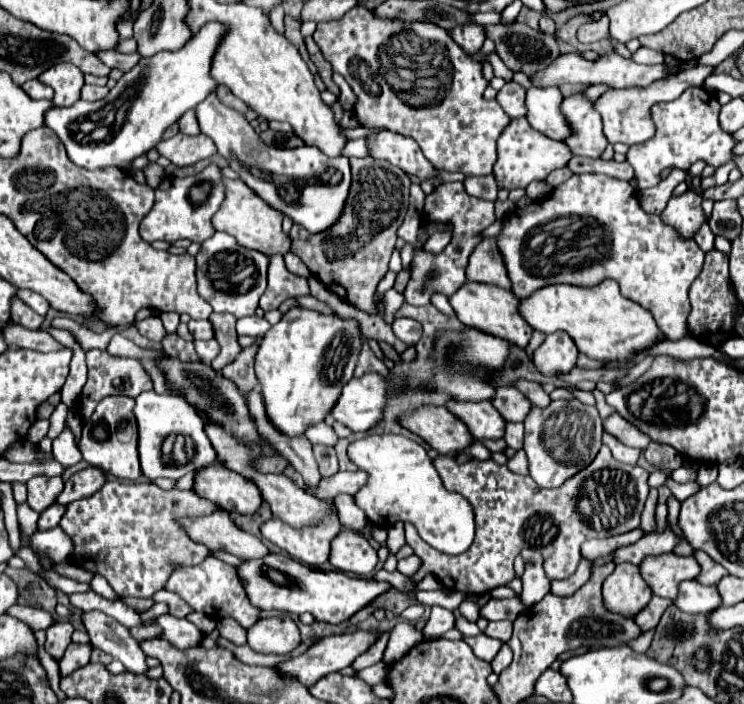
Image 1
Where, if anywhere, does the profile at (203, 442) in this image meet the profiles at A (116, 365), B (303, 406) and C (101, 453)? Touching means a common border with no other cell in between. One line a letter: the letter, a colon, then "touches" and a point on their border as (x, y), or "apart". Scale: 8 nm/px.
A: touches (142, 392)
B: apart
C: touches (137, 437)

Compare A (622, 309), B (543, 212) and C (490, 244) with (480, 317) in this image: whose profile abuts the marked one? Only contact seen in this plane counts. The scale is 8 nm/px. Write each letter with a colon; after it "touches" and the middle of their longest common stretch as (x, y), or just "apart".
A: touches (524, 317)
B: touches (515, 295)
C: touches (489, 283)

